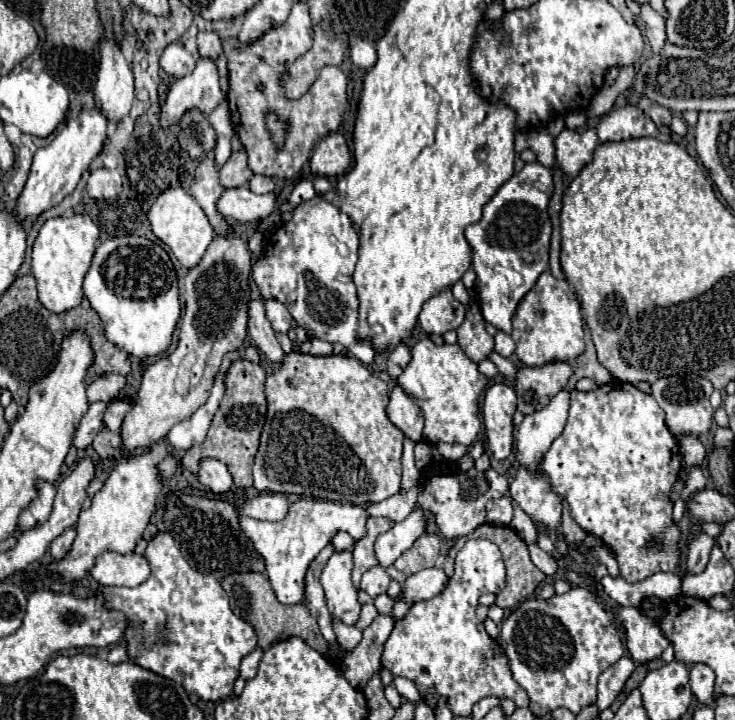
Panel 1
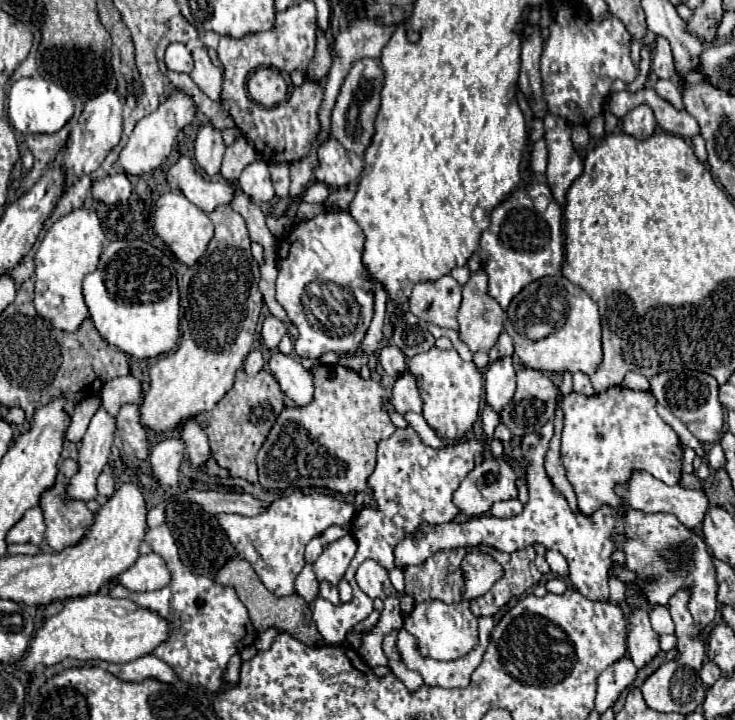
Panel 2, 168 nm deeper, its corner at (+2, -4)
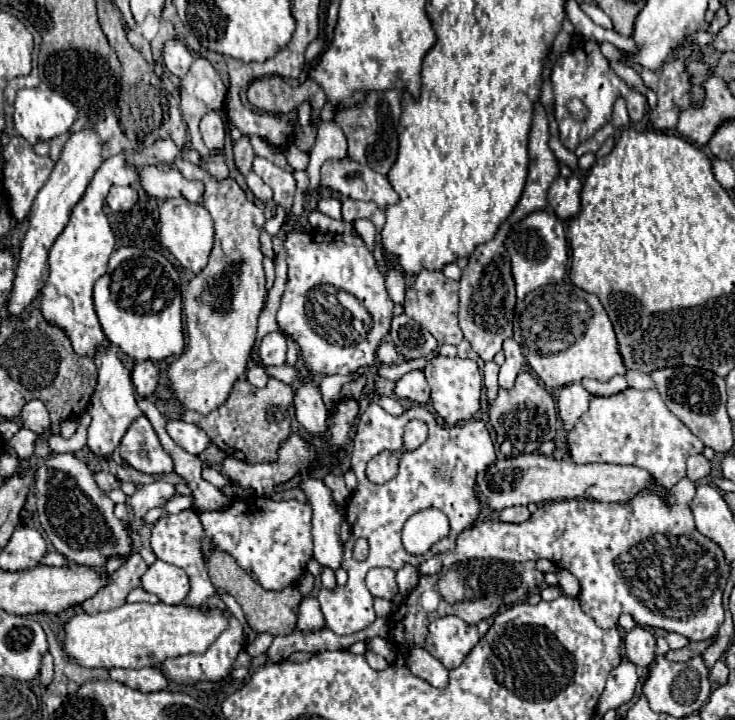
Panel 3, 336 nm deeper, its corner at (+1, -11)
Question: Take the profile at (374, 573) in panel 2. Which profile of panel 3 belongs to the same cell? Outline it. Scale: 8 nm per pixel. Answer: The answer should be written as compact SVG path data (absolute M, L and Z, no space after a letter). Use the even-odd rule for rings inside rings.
M371 568L367 572L365 584L373 596L385 600L393 600L393 596L399 592L395 582L395 572L391 568Z

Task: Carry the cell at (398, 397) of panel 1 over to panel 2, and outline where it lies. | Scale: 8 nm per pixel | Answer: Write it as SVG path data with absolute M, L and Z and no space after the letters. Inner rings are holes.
M406 371L402 373L394 387L392 387L392 399L390 399L394 411L398 413L408 413L408 411L414 411L414 413L422 413L422 399L418 397L418 385L414 381L414 377Z

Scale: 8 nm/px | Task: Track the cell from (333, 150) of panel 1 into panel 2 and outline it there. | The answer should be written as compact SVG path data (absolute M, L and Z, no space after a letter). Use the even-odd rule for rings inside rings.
M328 137L318 147L318 165L314 167L314 177L328 187L342 187L356 183L362 173L362 157L354 151L344 149L334 137Z

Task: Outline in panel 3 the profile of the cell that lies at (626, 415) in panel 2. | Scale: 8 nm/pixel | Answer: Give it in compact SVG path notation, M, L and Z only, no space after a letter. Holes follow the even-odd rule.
M625 388L613 396L591 396L589 410L569 434L569 450L577 464L633 464L645 468L665 488L671 488L685 478L687 458L701 454L705 444L669 412L657 390Z

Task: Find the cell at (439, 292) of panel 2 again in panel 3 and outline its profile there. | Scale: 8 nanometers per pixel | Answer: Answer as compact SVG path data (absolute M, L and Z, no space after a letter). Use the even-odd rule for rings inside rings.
M421 270L413 282L413 286L409 286L407 294L405 294L405 314L409 318L413 318L415 322L423 324L435 338L439 344L459 344L463 340L463 332L457 324L457 310L459 310L459 282L445 278L445 274L441 270Z

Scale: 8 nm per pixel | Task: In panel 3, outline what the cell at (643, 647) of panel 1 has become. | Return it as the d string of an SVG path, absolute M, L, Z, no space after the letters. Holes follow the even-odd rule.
M635 626L631 632L627 632L623 644L627 658L639 668L647 668L655 658L655 636L641 626Z

